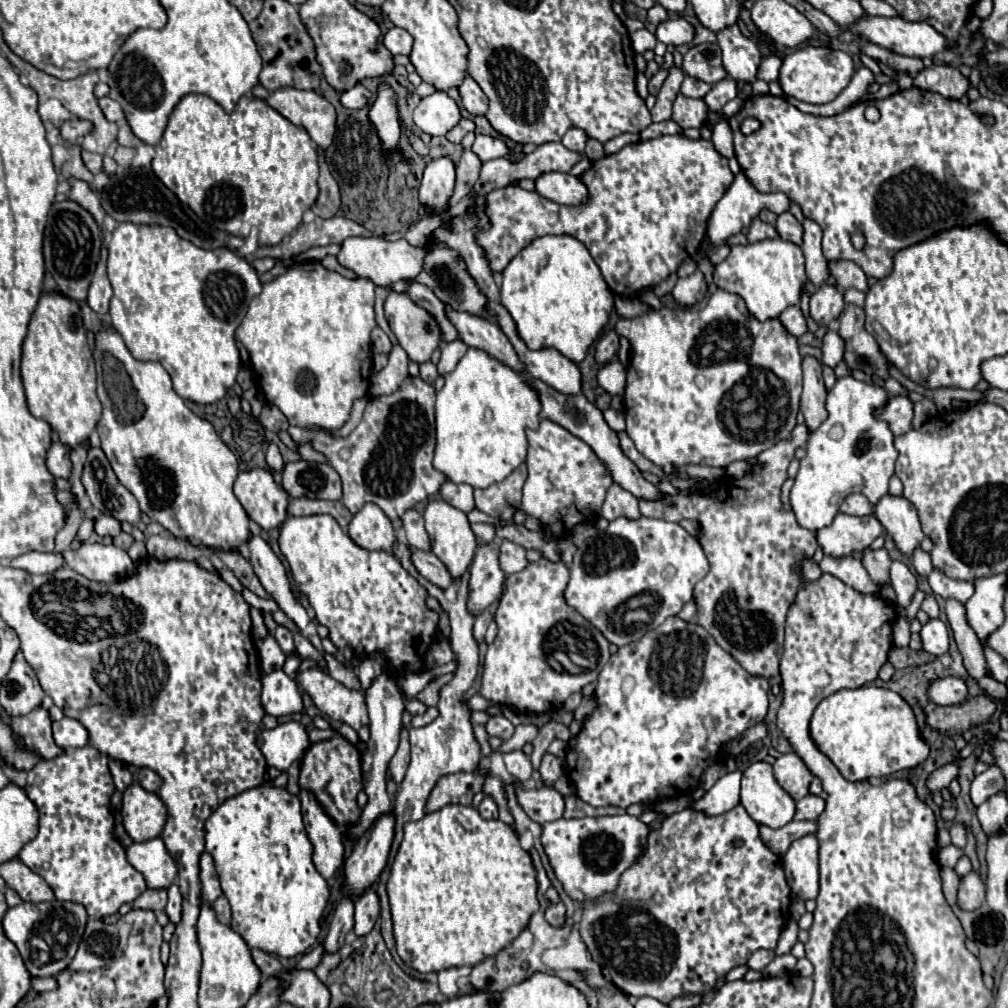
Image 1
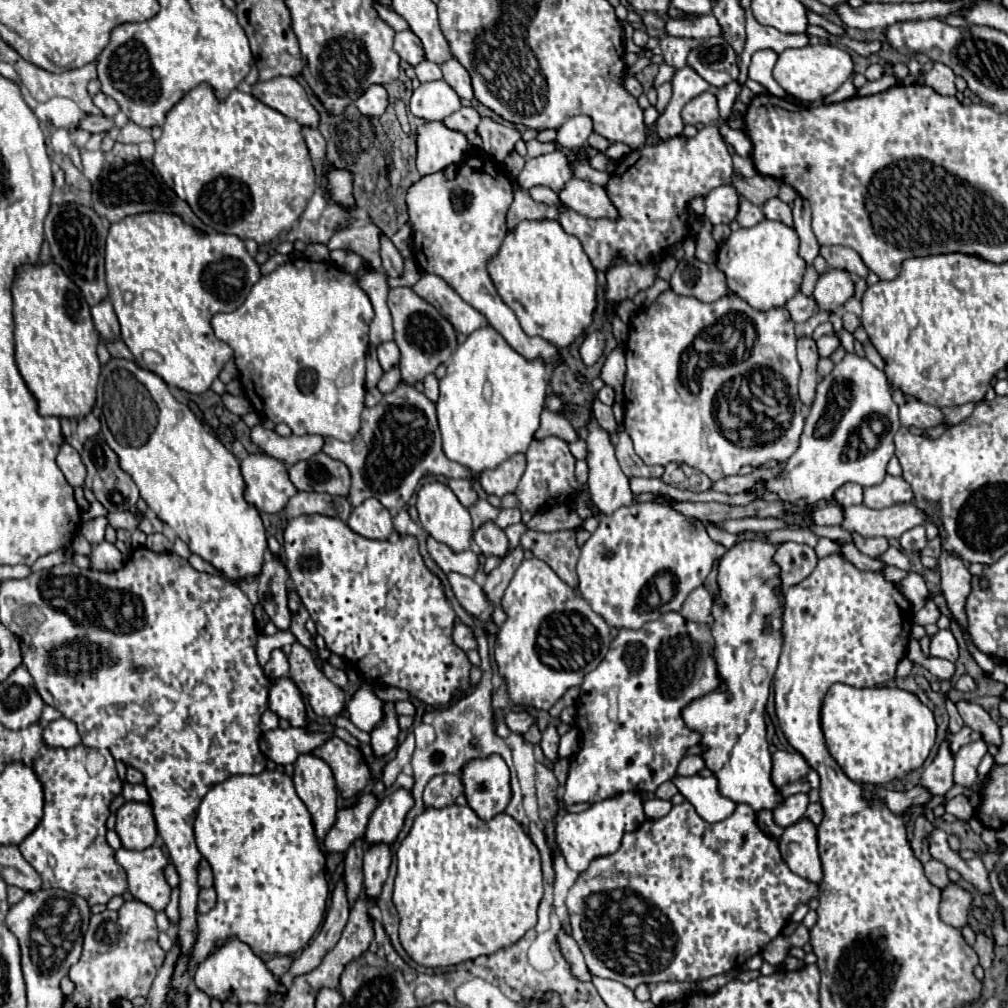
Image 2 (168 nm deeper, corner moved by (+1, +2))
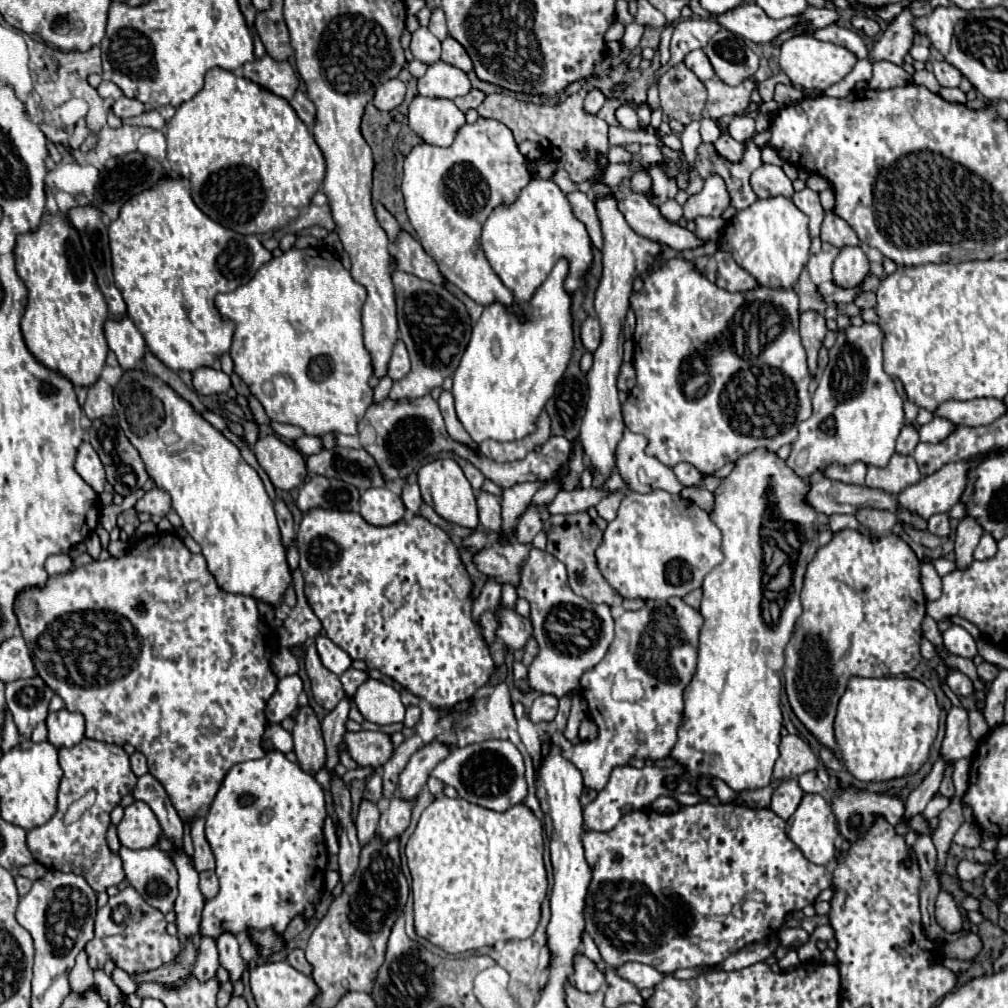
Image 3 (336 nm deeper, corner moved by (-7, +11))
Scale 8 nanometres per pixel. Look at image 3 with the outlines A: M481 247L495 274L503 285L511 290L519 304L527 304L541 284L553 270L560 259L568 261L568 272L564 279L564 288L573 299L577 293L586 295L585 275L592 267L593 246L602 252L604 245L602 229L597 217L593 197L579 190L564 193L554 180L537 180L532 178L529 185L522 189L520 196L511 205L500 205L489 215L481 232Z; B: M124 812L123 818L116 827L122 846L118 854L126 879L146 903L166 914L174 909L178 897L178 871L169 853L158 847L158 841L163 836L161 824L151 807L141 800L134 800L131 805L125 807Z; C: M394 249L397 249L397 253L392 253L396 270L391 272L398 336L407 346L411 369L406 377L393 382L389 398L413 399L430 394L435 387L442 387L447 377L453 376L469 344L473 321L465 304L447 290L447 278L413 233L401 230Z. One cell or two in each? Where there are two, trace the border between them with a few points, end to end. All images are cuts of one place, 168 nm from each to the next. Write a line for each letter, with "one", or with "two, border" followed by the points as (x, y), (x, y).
A: two, border (566, 193), (566, 199), (570, 208), (585, 226), (592, 246)
B: two, border (157, 844), (155, 843), (146, 848), (122, 846)
C: two, border (396, 270), (404, 270), (423, 280), (428, 280), (444, 287)

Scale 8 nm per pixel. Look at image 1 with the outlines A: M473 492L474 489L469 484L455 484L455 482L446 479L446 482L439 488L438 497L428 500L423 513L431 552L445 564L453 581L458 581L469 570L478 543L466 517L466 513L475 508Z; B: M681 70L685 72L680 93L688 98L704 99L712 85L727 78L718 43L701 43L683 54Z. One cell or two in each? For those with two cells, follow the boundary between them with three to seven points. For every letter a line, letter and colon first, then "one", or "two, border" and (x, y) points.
A: two, border (437, 497), (451, 505), (465, 513)
B: two, border (685, 75), (691, 75), (711, 85)

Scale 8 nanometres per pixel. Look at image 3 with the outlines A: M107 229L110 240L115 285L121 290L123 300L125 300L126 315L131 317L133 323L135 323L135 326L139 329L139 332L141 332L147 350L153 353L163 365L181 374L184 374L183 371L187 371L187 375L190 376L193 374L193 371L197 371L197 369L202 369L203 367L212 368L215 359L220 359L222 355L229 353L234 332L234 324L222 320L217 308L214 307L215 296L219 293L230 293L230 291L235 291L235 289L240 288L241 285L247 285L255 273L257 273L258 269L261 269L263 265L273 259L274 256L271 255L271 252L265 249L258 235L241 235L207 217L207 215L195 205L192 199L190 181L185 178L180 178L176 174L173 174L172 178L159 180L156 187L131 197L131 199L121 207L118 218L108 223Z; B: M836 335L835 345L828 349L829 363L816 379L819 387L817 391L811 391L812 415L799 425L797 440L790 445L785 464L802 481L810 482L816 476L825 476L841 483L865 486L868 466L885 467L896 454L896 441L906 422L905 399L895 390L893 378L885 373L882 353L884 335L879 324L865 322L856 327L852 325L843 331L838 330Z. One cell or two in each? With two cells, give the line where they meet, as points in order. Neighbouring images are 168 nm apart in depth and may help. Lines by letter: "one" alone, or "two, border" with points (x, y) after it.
A: one
B: two, border (868, 465), (859, 461), (849, 465), (831, 464), (822, 475)

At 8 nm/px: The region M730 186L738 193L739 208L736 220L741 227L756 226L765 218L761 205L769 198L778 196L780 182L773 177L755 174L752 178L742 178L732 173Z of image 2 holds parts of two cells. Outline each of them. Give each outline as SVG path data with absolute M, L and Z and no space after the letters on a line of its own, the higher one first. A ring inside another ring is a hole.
M733 172L730 186L733 186L738 194L742 194L751 203L760 207L769 198L778 196L780 190L779 181L759 173L755 174L752 178L742 178Z
M738 194L739 208L736 220L741 227L756 226L757 222L761 222L765 218L760 206L756 206L747 200L742 194Z

